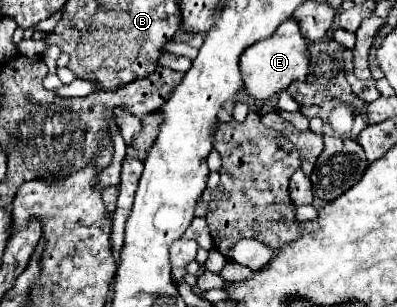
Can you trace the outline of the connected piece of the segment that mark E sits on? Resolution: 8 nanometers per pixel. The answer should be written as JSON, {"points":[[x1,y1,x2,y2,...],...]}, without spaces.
{"points":[[289,17,287,21,283,21,271,37,261,39,255,45,247,47,239,61,247,93,253,99,263,101,263,99,269,99,275,93,287,89,293,79,305,79,307,65,309,65,307,47,309,47,309,41,301,35,301,27,295,17]]}

